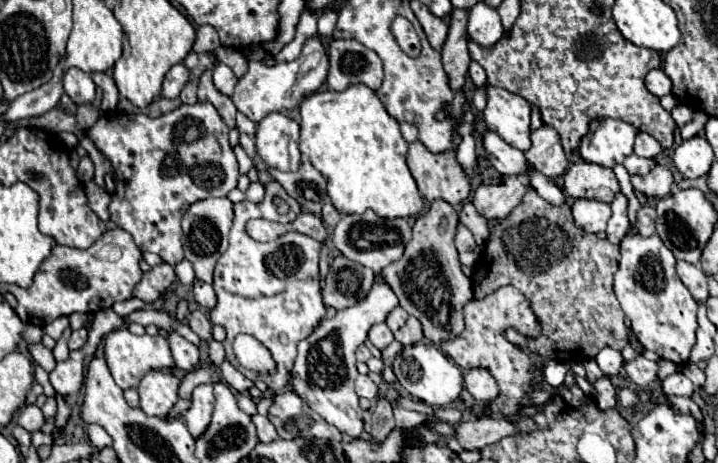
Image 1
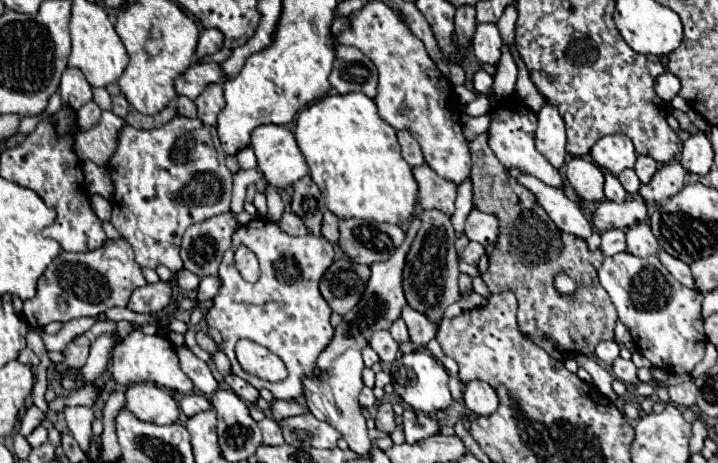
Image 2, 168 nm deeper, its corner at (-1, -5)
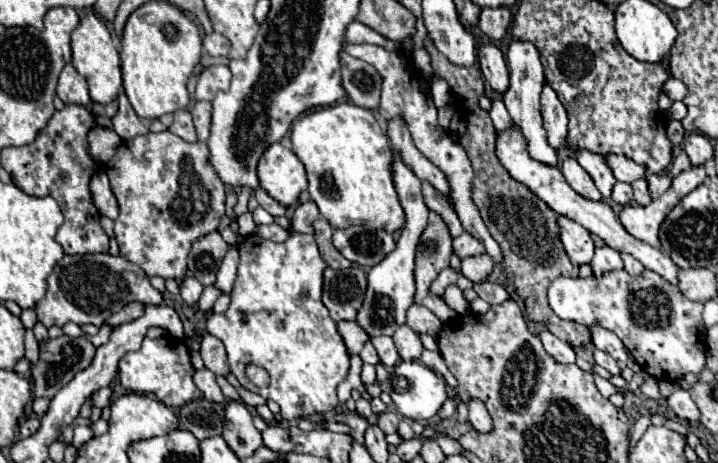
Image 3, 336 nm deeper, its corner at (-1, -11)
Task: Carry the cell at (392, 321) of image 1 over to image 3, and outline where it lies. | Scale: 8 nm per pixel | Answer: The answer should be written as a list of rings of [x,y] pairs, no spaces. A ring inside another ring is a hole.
[[[406,324],[400,326],[392,338],[394,338],[394,344],[396,344],[402,360],[418,360],[420,358],[424,346],[422,346],[418,334],[410,326],[406,326]]]

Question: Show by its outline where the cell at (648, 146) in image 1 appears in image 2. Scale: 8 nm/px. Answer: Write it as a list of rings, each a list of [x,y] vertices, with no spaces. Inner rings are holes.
[[[638,156],[636,166],[634,166],[642,184],[646,184],[654,176],[656,168],[658,168],[658,162],[654,162],[654,158],[650,158],[650,156]]]

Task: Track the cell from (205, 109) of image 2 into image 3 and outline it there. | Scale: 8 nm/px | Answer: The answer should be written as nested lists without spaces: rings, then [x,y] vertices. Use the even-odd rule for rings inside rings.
[[[196,102],[190,108],[190,114],[192,114],[194,126],[196,126],[198,140],[206,142],[208,134],[210,134],[210,122],[212,122],[212,104],[210,102]]]

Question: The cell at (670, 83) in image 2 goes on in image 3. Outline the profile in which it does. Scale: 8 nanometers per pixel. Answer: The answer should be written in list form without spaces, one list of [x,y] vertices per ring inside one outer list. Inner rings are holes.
[[[668,78],[666,80],[666,84],[662,86],[662,90],[664,90],[664,94],[670,98],[670,100],[682,100],[684,96],[686,96],[686,86],[680,82],[680,80],[676,80],[676,78]]]

